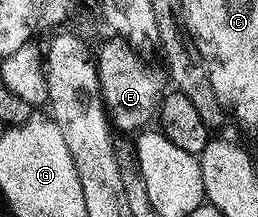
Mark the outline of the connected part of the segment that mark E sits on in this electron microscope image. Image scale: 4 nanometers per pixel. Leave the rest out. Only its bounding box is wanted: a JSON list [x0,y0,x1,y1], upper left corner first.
[96,34,164,132]

